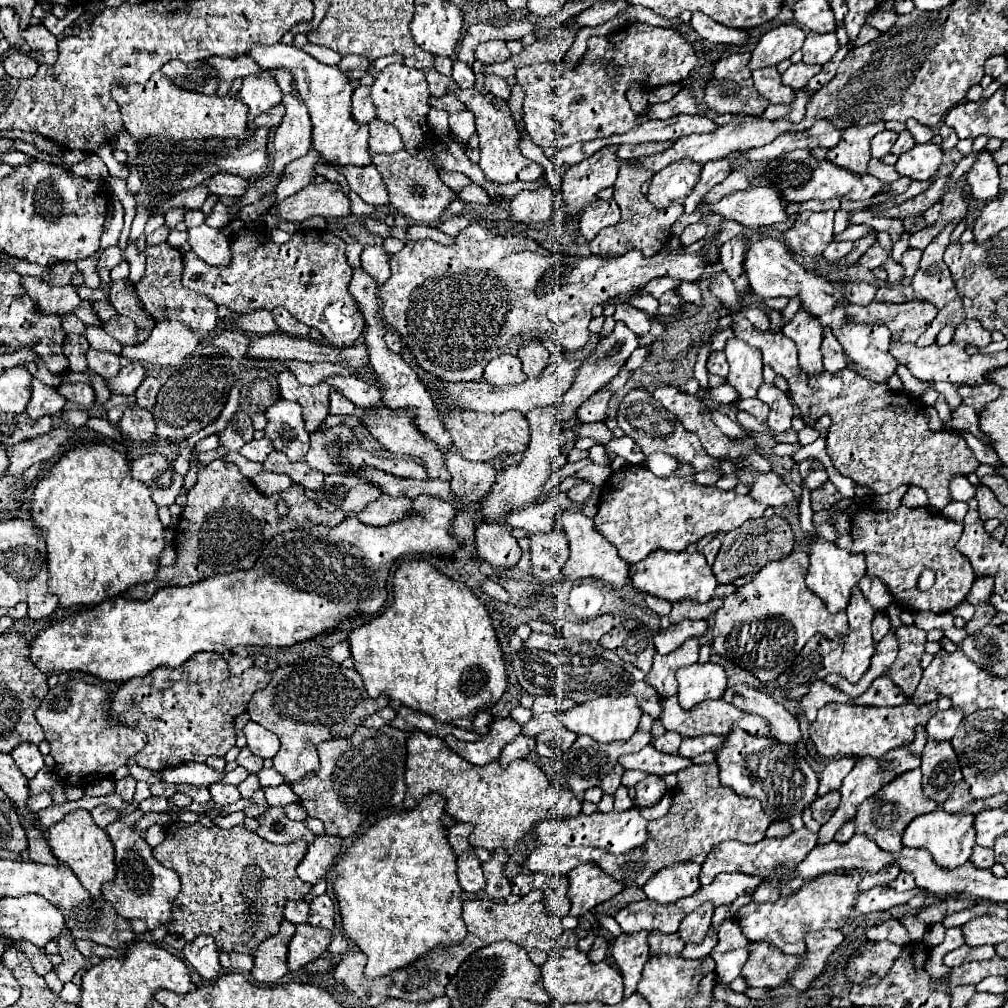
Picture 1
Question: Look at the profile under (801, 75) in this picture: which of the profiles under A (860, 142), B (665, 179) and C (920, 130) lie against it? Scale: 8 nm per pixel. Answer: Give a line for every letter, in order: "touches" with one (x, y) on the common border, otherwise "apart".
A: apart
B: apart
C: apart

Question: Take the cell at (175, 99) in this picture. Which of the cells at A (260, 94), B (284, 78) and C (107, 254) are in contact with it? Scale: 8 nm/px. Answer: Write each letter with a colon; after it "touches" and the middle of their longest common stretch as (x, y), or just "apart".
A: touches (247, 112)
B: apart
C: apart

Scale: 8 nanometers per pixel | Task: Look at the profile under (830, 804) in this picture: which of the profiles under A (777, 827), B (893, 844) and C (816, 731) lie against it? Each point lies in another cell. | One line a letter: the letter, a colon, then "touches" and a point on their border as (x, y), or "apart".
A: apart
B: apart
C: apart

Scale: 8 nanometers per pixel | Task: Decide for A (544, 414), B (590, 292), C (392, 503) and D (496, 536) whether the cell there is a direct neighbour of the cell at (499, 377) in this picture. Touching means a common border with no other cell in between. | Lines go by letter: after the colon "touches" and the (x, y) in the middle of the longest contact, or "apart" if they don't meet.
A: apart
B: touches (495, 358)
C: apart
D: apart

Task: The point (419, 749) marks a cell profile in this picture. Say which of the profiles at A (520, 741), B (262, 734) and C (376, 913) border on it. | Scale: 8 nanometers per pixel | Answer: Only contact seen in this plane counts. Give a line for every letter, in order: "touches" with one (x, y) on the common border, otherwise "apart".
A: touches (510, 761)
B: apart
C: touches (430, 792)

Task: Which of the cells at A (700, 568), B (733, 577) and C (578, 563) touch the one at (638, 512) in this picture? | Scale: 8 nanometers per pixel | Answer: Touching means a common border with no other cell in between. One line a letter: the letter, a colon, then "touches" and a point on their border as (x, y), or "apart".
A: touches (654, 550)
B: touches (742, 524)
C: touches (610, 542)

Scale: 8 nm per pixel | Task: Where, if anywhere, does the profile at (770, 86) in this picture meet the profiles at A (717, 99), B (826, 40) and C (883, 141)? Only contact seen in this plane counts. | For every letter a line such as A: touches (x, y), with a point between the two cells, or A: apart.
A: touches (757, 90)
B: apart
C: apart

